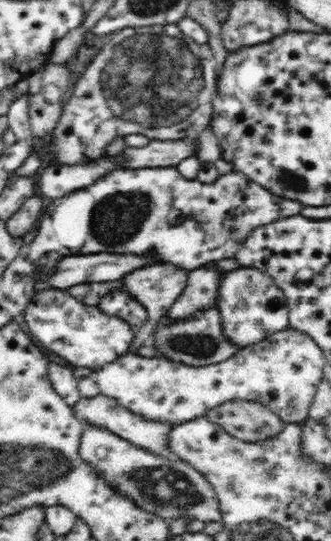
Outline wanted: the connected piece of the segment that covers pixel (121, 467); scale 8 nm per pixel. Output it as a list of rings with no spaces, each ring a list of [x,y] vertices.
[[[90,423],[85,425],[80,445],[78,445],[78,453],[85,462],[88,462],[88,466],[92,466],[92,470],[106,478],[106,484],[110,484],[114,490],[118,490],[128,496],[130,500],[134,500],[138,508],[142,508],[144,511],[156,514],[167,521],[182,516],[192,516],[194,519],[204,522],[220,521],[221,511],[218,505],[218,496],[211,483],[192,465],[176,457],[171,459],[168,456],[154,455],[154,453],[111,433],[108,429]]]

